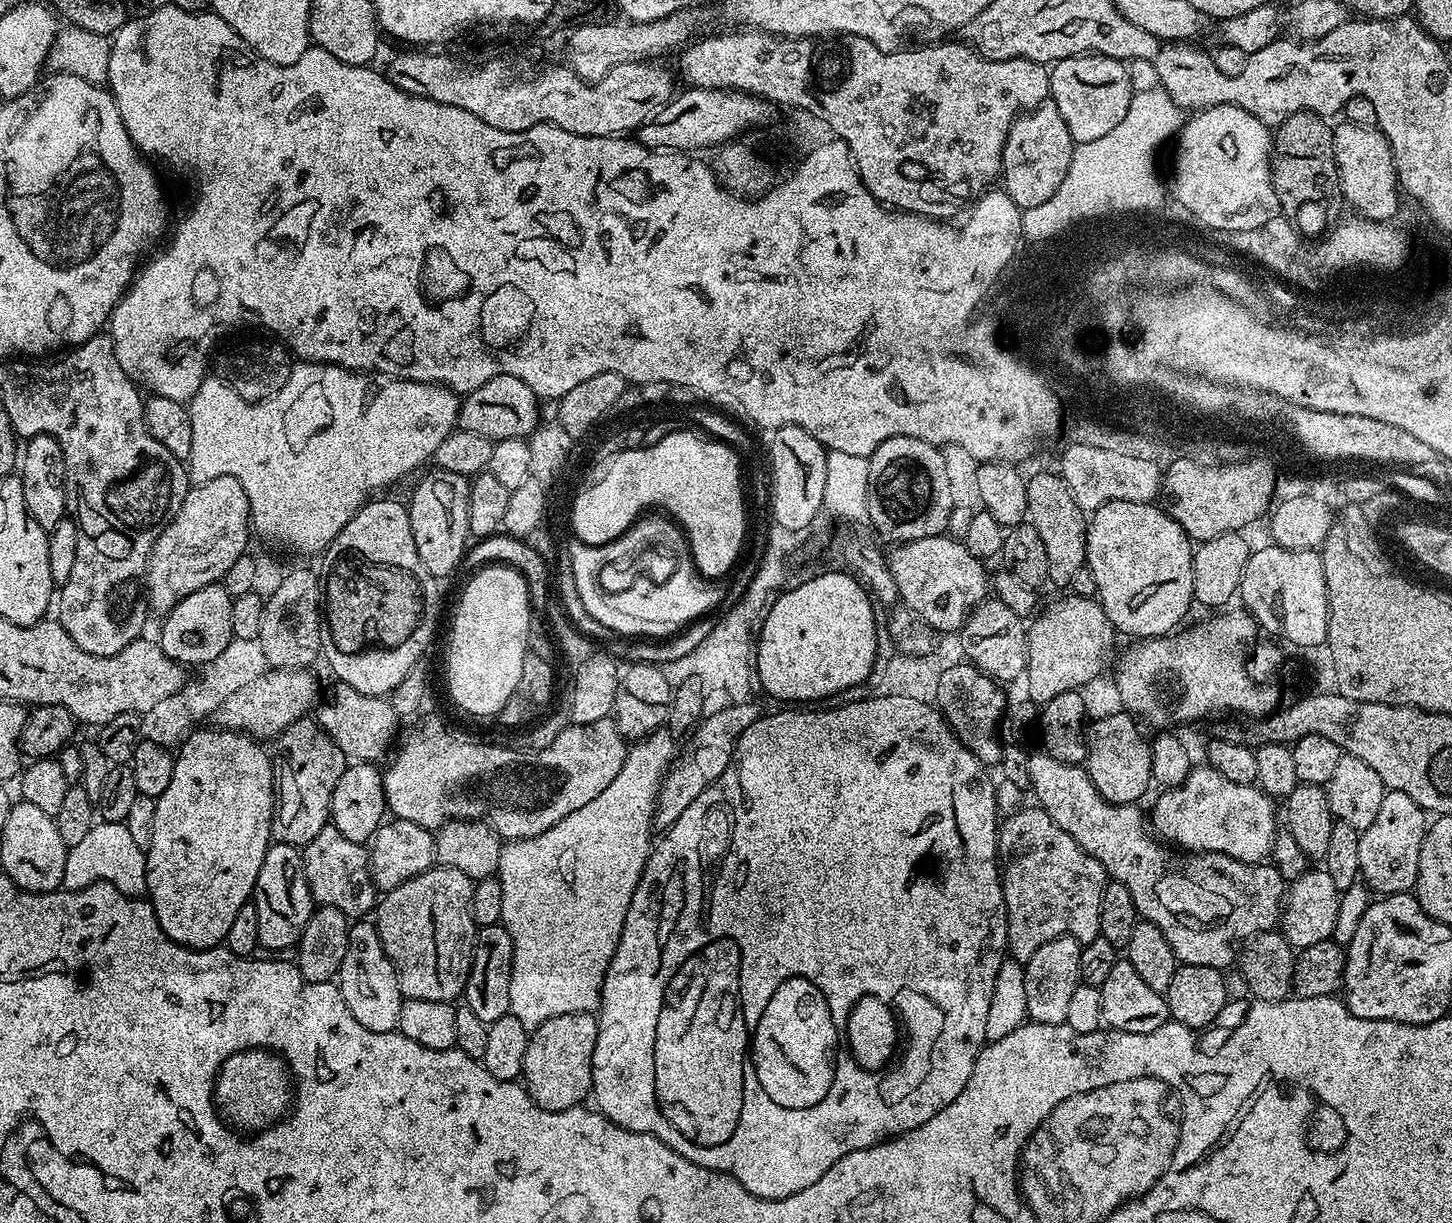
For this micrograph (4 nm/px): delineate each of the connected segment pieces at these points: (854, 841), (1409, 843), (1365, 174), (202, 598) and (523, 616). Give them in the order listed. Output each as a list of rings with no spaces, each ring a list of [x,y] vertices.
[[[869,694],[869,695],[868,695],[868,696],[867,696],[867,697],[865,697],[865,698],[864,698],[864,699],[862,699],[862,700],[860,700],[860,701],[854,701],[854,702],[850,702],[850,703],[849,703],[849,704],[836,704],[836,705],[835,705],[835,706],[831,706],[831,707],[832,707],[832,708],[828,708],[828,709],[826,709],[826,710],[825,710],[825,712],[772,712],[772,713],[770,713],[770,714],[769,714],[769,716],[764,716],[764,715],[761,715],[761,716],[760,716],[760,717],[759,717],[759,718],[757,718],[757,720],[756,720],[756,721],[754,721],[754,722],[753,722],[753,724],[751,724],[751,725],[750,725],[750,727],[749,727],[749,728],[748,728],[748,729],[747,729],[747,730],[746,730],[746,731],[744,731],[744,733],[743,733],[743,734],[742,734],[742,738],[741,738],[741,739],[740,739],[740,741],[739,741],[739,742],[737,742],[737,743],[736,743],[736,751],[735,751],[735,752],[733,752],[733,753],[732,753],[732,755],[731,755],[731,757],[730,757],[730,759],[729,759],[729,760],[728,760],[728,761],[727,761],[727,764],[726,764],[726,767],[725,767],[725,768],[724,768],[724,769],[723,769],[723,771],[721,771],[721,772],[720,772],[720,773],[719,773],[719,775],[720,775],[720,774],[721,774],[721,776],[720,776],[720,777],[718,777],[718,778],[717,778],[717,780],[716,780],[716,777],[715,777],[715,779],[713,779],[713,780],[712,780],[712,781],[711,781],[711,783],[709,783],[709,785],[708,785],[708,787],[707,787],[707,788],[704,788],[704,789],[703,789],[703,790],[702,790],[702,794],[698,794],[698,798],[694,798],[694,802],[690,802],[690,806],[686,806],[686,810],[682,810],[682,814],[678,814],[678,818],[677,818],[677,819],[676,819],[676,821],[675,821],[675,822],[673,822],[673,824],[671,824],[671,826],[670,826],[670,827],[668,827],[668,829],[666,829],[666,831],[665,831],[665,832],[664,832],[664,833],[663,833],[663,835],[661,835],[661,836],[664,836],[664,837],[662,837],[662,838],[661,838],[661,840],[660,840],[660,837],[659,837],[659,839],[657,839],[657,840],[656,840],[656,841],[655,841],[655,844],[654,844],[654,847],[653,847],[653,850],[652,850],[652,853],[650,853],[650,855],[648,855],[648,861],[647,861],[647,862],[646,862],[646,866],[645,866],[645,867],[644,867],[644,869],[643,869],[643,870],[642,870],[642,878],[641,878],[641,879],[640,879],[640,881],[639,881],[639,882],[638,882],[638,886],[637,886],[637,887],[636,887],[636,889],[635,889],[635,890],[634,890],[634,898],[632,898],[632,899],[631,899],[631,900],[630,900],[630,910],[628,910],[628,911],[627,911],[627,912],[626,912],[626,922],[625,922],[625,923],[624,923],[624,925],[623,925],[623,926],[622,926],[622,934],[621,934],[621,935],[620,935],[620,941],[619,941],[619,942],[618,942],[618,946],[617,946],[617,947],[616,947],[616,949],[615,949],[615,950],[614,950],[614,954],[613,954],[613,955],[612,955],[612,961],[611,961],[611,962],[610,962],[610,966],[609,966],[609,967],[608,967],[608,969],[607,969],[607,970],[606,970],[606,974],[605,974],[605,975],[604,975],[604,981],[603,981],[603,982],[602,982],[602,990],[601,990],[601,991],[600,991],[600,1007],[599,1007],[599,1009],[598,1009],[598,1019],[597,1019],[597,1022],[596,1022],[596,1025],[597,1025],[597,1026],[598,1026],[598,1038],[597,1038],[597,1039],[596,1039],[596,1045],[595,1045],[595,1046],[594,1046],[594,1058],[593,1058],[593,1059],[592,1059],[592,1090],[591,1090],[591,1093],[590,1093],[590,1096],[591,1096],[591,1099],[592,1099],[592,1100],[593,1100],[593,1101],[594,1101],[594,1100],[595,1100],[595,1099],[596,1099],[596,1101],[594,1101],[594,1104],[595,1104],[595,1107],[596,1107],[596,1108],[597,1108],[597,1109],[598,1109],[598,1110],[599,1110],[599,1112],[601,1112],[601,1113],[602,1113],[602,1114],[603,1114],[603,1115],[604,1115],[604,1118],[605,1118],[605,1120],[609,1120],[609,1121],[610,1121],[610,1122],[614,1122],[614,1123],[615,1123],[615,1124],[617,1124],[617,1125],[618,1125],[618,1126],[622,1126],[622,1127],[623,1127],[623,1128],[624,1128],[624,1129],[625,1129],[625,1130],[627,1130],[627,1131],[628,1131],[628,1132],[645,1132],[645,1133],[646,1133],[646,1134],[650,1134],[650,1135],[651,1135],[651,1136],[656,1136],[656,1137],[657,1137],[657,1138],[659,1138],[659,1140],[661,1140],[661,1141],[662,1141],[662,1142],[666,1142],[666,1146],[670,1146],[670,1147],[671,1147],[671,1148],[672,1148],[672,1149],[674,1149],[674,1151],[675,1151],[675,1152],[677,1152],[677,1153],[678,1153],[678,1154],[682,1154],[682,1155],[683,1155],[683,1156],[685,1156],[685,1157],[686,1157],[686,1158],[690,1158],[690,1162],[692,1162],[692,1163],[693,1163],[693,1164],[694,1164],[694,1165],[695,1165],[695,1164],[696,1164],[696,1165],[698,1165],[698,1166],[706,1166],[706,1167],[707,1167],[707,1168],[712,1168],[712,1169],[714,1169],[714,1171],[715,1171],[715,1172],[725,1172],[725,1173],[726,1173],[726,1174],[730,1174],[730,1175],[731,1175],[731,1176],[732,1176],[732,1177],[733,1177],[733,1178],[734,1178],[734,1179],[735,1179],[735,1180],[737,1180],[737,1181],[738,1181],[738,1182],[742,1182],[742,1186],[746,1186],[746,1190],[750,1190],[750,1194],[754,1194],[754,1195],[755,1195],[755,1196],[756,1196],[756,1198],[757,1198],[757,1199],[758,1199],[758,1200],[781,1200],[781,1199],[782,1199],[782,1198],[786,1198],[786,1197],[787,1197],[787,1196],[789,1196],[789,1195],[790,1195],[790,1194],[798,1194],[798,1190],[806,1190],[806,1186],[814,1186],[814,1182],[818,1182],[818,1178],[822,1178],[822,1176],[823,1176],[823,1175],[824,1175],[824,1174],[826,1174],[826,1172],[827,1172],[827,1171],[828,1171],[828,1170],[830,1170],[830,1166],[834,1166],[834,1162],[838,1162],[838,1158],[842,1158],[842,1157],[843,1157],[843,1156],[845,1156],[845,1155],[846,1155],[846,1154],[850,1154],[850,1153],[851,1153],[851,1152],[853,1152],[853,1151],[854,1151],[854,1150],[866,1150],[866,1149],[867,1149],[867,1148],[873,1148],[873,1146],[874,1146],[874,1145],[875,1145],[875,1144],[883,1144],[883,1143],[884,1143],[884,1141],[886,1141],[886,1140],[891,1140],[891,1139],[892,1139],[892,1137],[894,1137],[894,1136],[901,1136],[901,1135],[902,1135],[902,1134],[906,1134],[906,1133],[907,1133],[907,1132],[909,1132],[909,1131],[910,1131],[910,1130],[914,1130],[914,1129],[915,1129],[915,1128],[917,1128],[917,1127],[918,1127],[918,1126],[922,1126],[922,1125],[923,1125],[923,1124],[925,1124],[925,1123],[926,1123],[926,1122],[930,1122],[930,1118],[934,1118],[934,1114],[938,1114],[938,1110],[942,1110],[942,1109],[943,1109],[943,1108],[945,1108],[945,1107],[946,1107],[946,1106],[950,1106],[950,1105],[951,1105],[951,1104],[954,1104],[954,1103],[955,1103],[955,1102],[956,1102],[956,1099],[957,1099],[957,1098],[958,1098],[958,1094],[962,1094],[962,1086],[966,1086],[966,1082],[970,1082],[970,1074],[971,1074],[971,1073],[972,1073],[972,1071],[973,1071],[973,1070],[974,1070],[974,1062],[975,1062],[975,1061],[976,1061],[976,1059],[977,1059],[977,1058],[978,1058],[978,1054],[979,1054],[979,1053],[980,1053],[980,1049],[981,1049],[981,1048],[983,1048],[983,1047],[984,1047],[984,1045],[985,1045],[985,1043],[986,1043],[986,1014],[990,1014],[990,998],[994,998],[994,978],[998,978],[998,966],[1002,966],[1002,962],[1003,962],[1003,961],[1004,961],[1004,960],[1005,960],[1005,958],[1006,958],[1006,949],[1007,949],[1007,946],[1008,946],[1008,911],[1007,911],[1007,910],[1006,910],[1006,902],[1005,902],[1005,901],[1004,901],[1004,881],[1003,881],[1003,879],[1002,879],[1002,868],[1001,868],[1001,865],[1000,865],[1000,864],[999,864],[999,863],[998,863],[998,813],[997,813],[997,810],[996,810],[996,785],[997,785],[997,781],[996,781],[996,780],[995,780],[995,779],[993,779],[993,780],[991,780],[991,778],[990,778],[990,777],[988,777],[988,772],[989,772],[989,769],[988,769],[988,768],[987,768],[987,767],[986,767],[986,766],[985,766],[985,764],[983,764],[983,762],[982,762],[982,761],[980,761],[980,759],[978,759],[978,757],[976,757],[976,755],[975,755],[975,754],[973,754],[973,753],[972,753],[972,752],[971,752],[971,751],[970,751],[970,749],[969,749],[969,748],[968,748],[968,747],[967,747],[967,746],[966,746],[966,745],[965,745],[965,744],[964,744],[964,743],[962,743],[962,741],[960,741],[960,740],[959,740],[959,738],[958,738],[958,737],[956,737],[956,736],[955,736],[955,734],[953,734],[953,733],[952,733],[952,728],[951,728],[951,727],[950,727],[950,725],[949,725],[949,724],[948,724],[948,721],[947,721],[947,720],[945,720],[945,719],[944,719],[944,717],[943,717],[943,716],[941,716],[941,715],[940,715],[940,713],[939,713],[939,711],[937,711],[937,709],[936,709],[936,708],[935,708],[935,707],[933,707],[933,705],[932,705],[932,704],[923,704],[923,703],[922,703],[922,702],[918,702],[918,700],[917,700],[917,699],[915,699],[915,698],[906,698],[906,697],[878,697],[878,696],[876,696],[876,695],[873,695],[873,694]]]
[[[1385,791],[1374,822],[1360,832],[1358,862],[1363,883],[1380,896],[1412,892],[1418,878],[1418,858],[1422,854],[1425,831],[1426,813],[1418,806],[1418,802],[1414,802],[1410,794]]]
[[[1340,122],[1332,128],[1334,159],[1340,175],[1339,191],[1357,208],[1361,217],[1379,222],[1391,221],[1400,208],[1402,189],[1396,176],[1394,154],[1390,142],[1376,126]]]
[[[223,583],[202,586],[202,590],[194,590],[194,594],[186,594],[182,602],[178,602],[163,617],[164,625],[160,628],[158,643],[171,660],[185,666],[200,664],[207,666],[218,658],[222,650],[233,640],[230,626],[230,610],[234,597],[224,589]]]
[[[484,566],[468,578],[468,585],[456,606],[452,633],[448,636],[448,692],[462,711],[472,716],[496,718],[502,706],[506,706],[510,694],[514,694],[518,678],[522,678],[522,662],[530,651],[528,635],[532,632],[534,609],[529,599],[527,582],[515,568]]]

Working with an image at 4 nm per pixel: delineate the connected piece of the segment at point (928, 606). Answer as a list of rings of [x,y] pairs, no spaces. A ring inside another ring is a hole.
[[[947,534],[906,540],[895,545],[886,559],[894,576],[903,607],[914,610],[937,633],[955,633],[963,628],[968,615],[990,592],[990,572],[985,561],[974,558],[959,539]]]

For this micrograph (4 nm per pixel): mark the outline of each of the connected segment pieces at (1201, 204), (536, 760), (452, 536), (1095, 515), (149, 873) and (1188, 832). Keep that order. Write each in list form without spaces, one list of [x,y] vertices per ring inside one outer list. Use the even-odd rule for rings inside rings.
[[[1223,104],[1189,115],[1183,121],[1175,144],[1176,161],[1172,164],[1170,192],[1173,197],[1176,195],[1177,205],[1190,212],[1195,223],[1210,224],[1212,232],[1238,231],[1267,229],[1277,219],[1280,203],[1272,185],[1270,157],[1274,151],[1274,136],[1269,125],[1258,122],[1254,114],[1246,114],[1246,110],[1238,106]]]
[[[612,718],[589,724],[569,723],[550,746],[535,752],[483,744],[448,724],[424,724],[405,738],[404,745],[401,748],[399,745],[391,757],[392,765],[383,769],[384,803],[395,819],[414,822],[429,830],[439,830],[450,820],[482,820],[491,824],[505,841],[534,838],[562,822],[566,814],[574,814],[574,810],[598,798],[618,778],[629,747],[629,741]]]
[[[441,468],[431,471],[423,473],[425,476],[417,482],[412,501],[407,501],[406,507],[410,514],[410,530],[414,530],[414,546],[418,546],[418,558],[422,558],[422,566],[426,566],[432,576],[443,578],[456,567],[461,567],[470,544],[470,480],[462,474]]]
[[[1106,502],[1101,508],[1096,509],[1091,513],[1088,520],[1088,537],[1086,538],[1086,554],[1088,555],[1086,566],[1090,570],[1090,574],[1094,574],[1094,586],[1096,587],[1096,596],[1099,599],[1100,605],[1104,608],[1106,618],[1110,618],[1112,627],[1117,633],[1124,632],[1128,638],[1151,638],[1154,636],[1166,636],[1173,630],[1181,627],[1180,619],[1188,612],[1188,607],[1193,607],[1194,601],[1192,591],[1194,590],[1194,574],[1192,573],[1192,554],[1194,551],[1193,541],[1189,540],[1188,536],[1182,530],[1182,526],[1178,526],[1175,520],[1168,511],[1163,507],[1156,508],[1155,503],[1143,504],[1142,502]]]
[[[192,730],[184,736],[175,753],[170,786],[156,797],[154,834],[146,850],[146,896],[162,930],[172,943],[197,950],[223,945],[238,910],[253,899],[274,819],[274,760],[264,753],[265,745],[247,734],[215,731]]]
[[[1193,767],[1178,788],[1165,788],[1159,793],[1152,812],[1150,808],[1153,833],[1188,854],[1221,852],[1247,864],[1267,861],[1278,831],[1278,808],[1272,797],[1256,784],[1230,782],[1216,768],[1203,767]]]

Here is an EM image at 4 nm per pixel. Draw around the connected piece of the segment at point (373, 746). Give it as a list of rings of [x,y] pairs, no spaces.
[[[333,683],[332,693],[319,701],[314,719],[333,742],[340,747],[342,754],[352,762],[376,762],[379,756],[387,757],[393,751],[392,739],[396,727],[402,724],[387,699],[362,694],[349,684]]]

